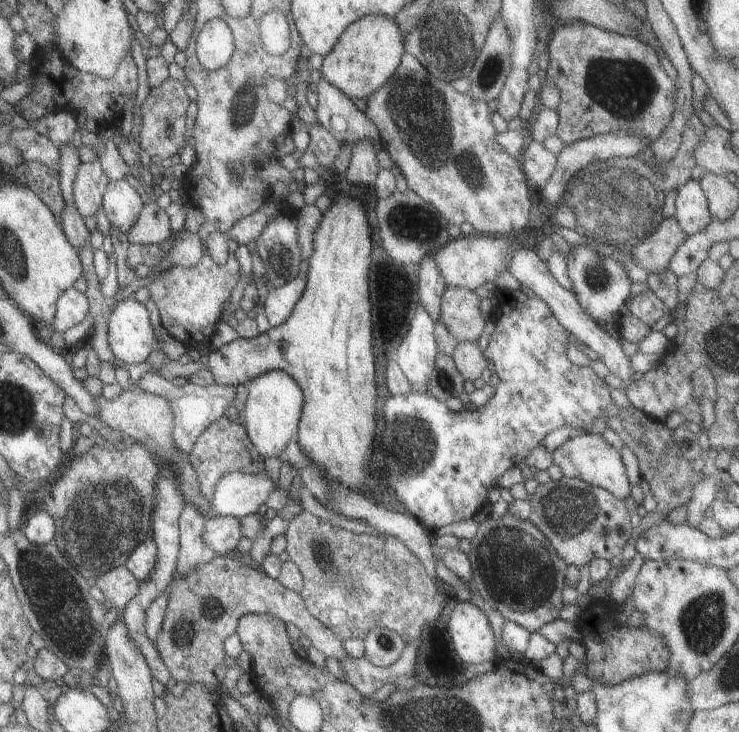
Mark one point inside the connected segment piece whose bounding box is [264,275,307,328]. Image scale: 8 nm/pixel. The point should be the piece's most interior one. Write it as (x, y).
(280, 304)

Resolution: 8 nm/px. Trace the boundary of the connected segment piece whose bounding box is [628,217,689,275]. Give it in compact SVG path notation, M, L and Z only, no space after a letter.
M666 218L659 228L645 240L642 240L630 252L635 264L644 268L649 274L660 274L667 270L668 262L676 248L689 238L674 218Z

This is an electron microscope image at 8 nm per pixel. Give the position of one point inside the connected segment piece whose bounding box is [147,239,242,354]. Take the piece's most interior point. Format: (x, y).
(191, 300)

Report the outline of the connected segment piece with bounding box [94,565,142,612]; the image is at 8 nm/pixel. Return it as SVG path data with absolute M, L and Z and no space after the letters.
M126 565L114 568L111 572L94 580L98 588L104 593L110 607L123 612L132 600L139 596L142 583Z

